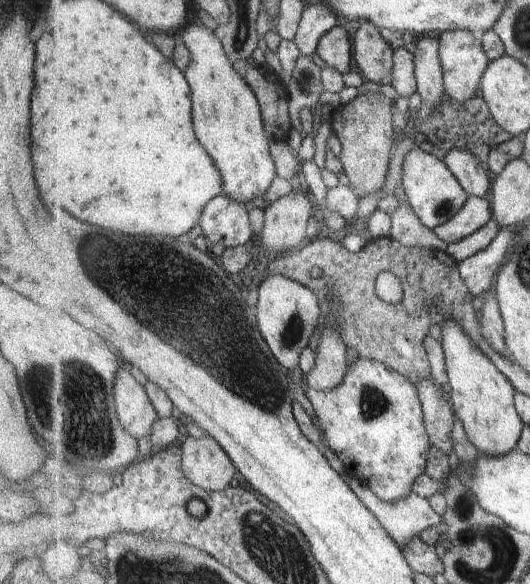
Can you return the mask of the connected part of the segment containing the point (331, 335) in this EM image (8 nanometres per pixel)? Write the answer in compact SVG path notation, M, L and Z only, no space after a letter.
M327 325L323 330L316 354L316 365L306 375L310 388L327 391L339 386L348 372L347 346L343 344L335 325Z

